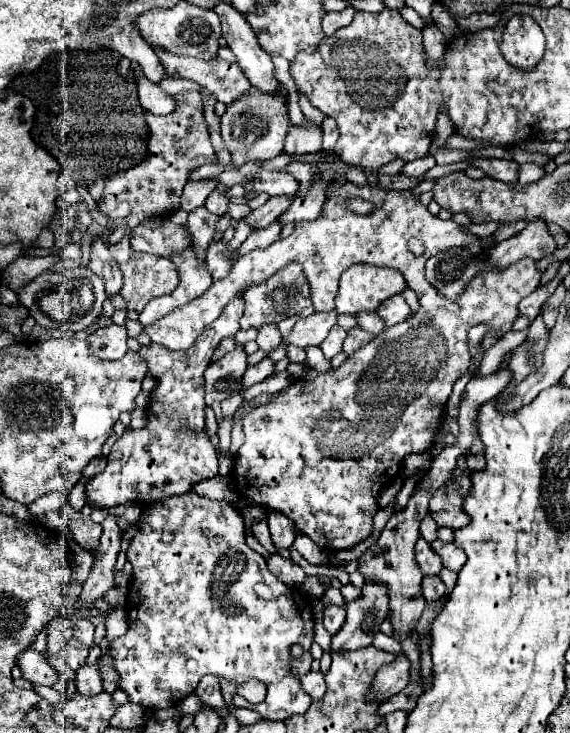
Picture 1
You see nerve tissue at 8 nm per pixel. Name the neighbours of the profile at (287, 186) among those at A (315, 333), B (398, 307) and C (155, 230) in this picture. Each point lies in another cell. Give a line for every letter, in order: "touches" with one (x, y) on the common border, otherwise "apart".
A: apart
B: apart
C: apart

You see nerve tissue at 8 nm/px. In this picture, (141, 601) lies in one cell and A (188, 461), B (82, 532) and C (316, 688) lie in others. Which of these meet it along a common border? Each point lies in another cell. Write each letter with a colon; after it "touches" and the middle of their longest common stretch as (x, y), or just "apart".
A: touches (168, 497)
B: apart
C: touches (302, 686)

